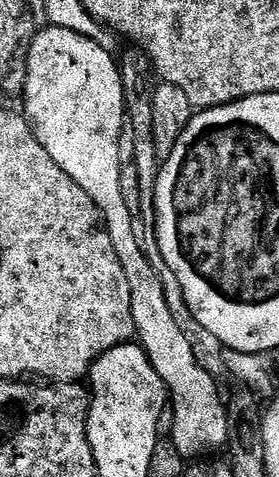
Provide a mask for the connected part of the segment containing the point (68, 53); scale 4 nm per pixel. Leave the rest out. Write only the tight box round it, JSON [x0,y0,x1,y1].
[21,26,227,458]

